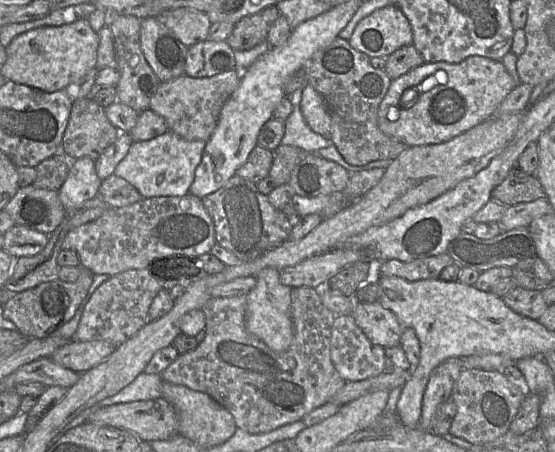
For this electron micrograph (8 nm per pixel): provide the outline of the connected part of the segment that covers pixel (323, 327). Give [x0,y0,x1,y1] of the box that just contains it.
[160,286,346,434]

